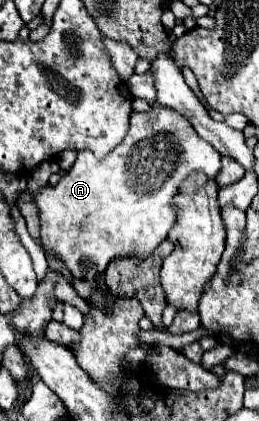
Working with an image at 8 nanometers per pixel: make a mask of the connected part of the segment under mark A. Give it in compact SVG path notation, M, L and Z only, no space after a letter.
M152 107L148 113L132 113L132 117L130 117L130 131L128 131L128 135L124 137L124 141L122 141L118 147L114 147L112 153L108 153L102 161L96 161L96 157L92 155L92 151L80 151L76 163L74 163L72 169L58 181L58 185L54 185L54 187L52 187L52 185L46 185L46 187L42 187L42 189L38 191L38 195L32 195L32 201L34 201L34 205L38 207L40 239L42 239L42 249L44 249L44 253L58 257L58 259L64 263L64 267L68 269L68 273L72 275L72 279L88 279L88 281L90 281L90 279L100 279L102 273L104 273L104 269L106 269L106 265L108 265L110 261L114 261L114 259L120 259L120 257L146 259L146 257L156 249L156 245L166 239L168 229L172 229L172 225L176 223L176 211L174 211L174 207L172 207L172 197L176 195L176 191L178 191L180 183L184 181L184 177L188 177L188 175L194 173L194 171L202 171L204 175L208 175L210 179L214 179L216 173L220 171L220 153L218 153L208 141L200 139L200 137L196 135L196 131L192 129L192 125L190 125L180 113L176 113L176 111L168 109L168 107Z

